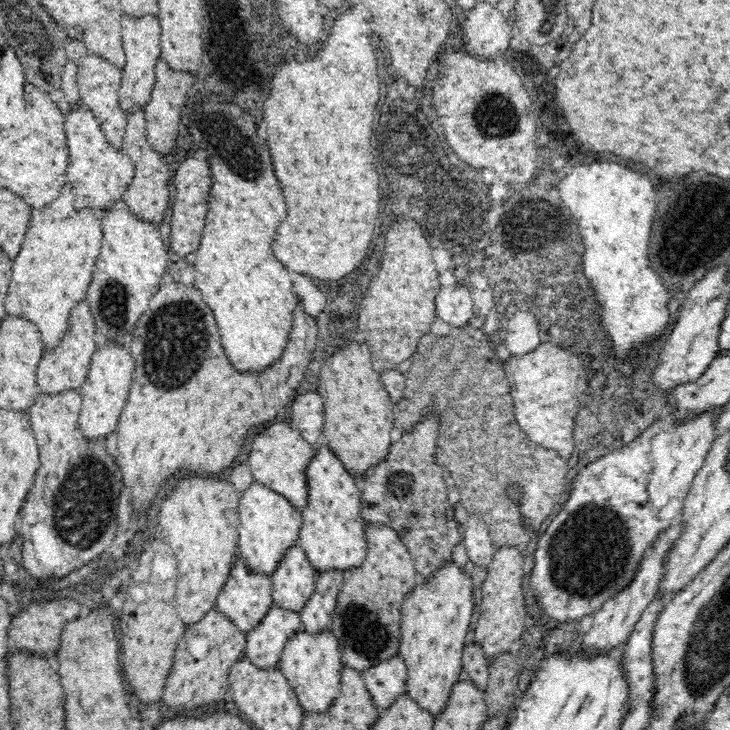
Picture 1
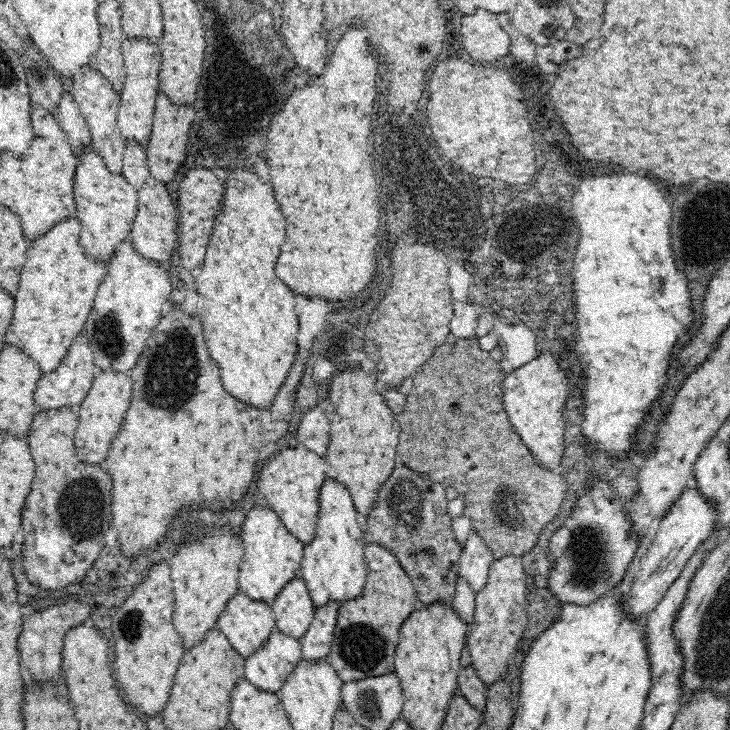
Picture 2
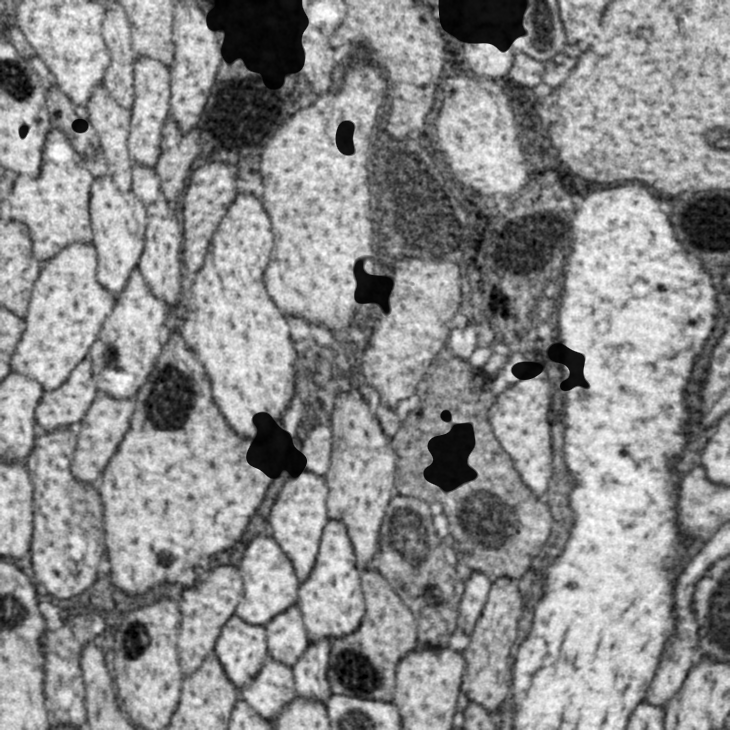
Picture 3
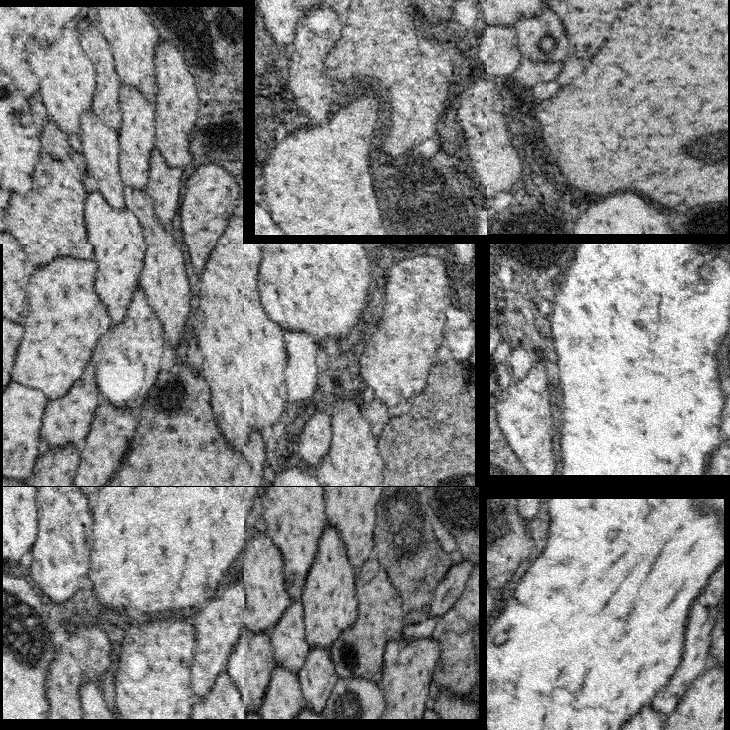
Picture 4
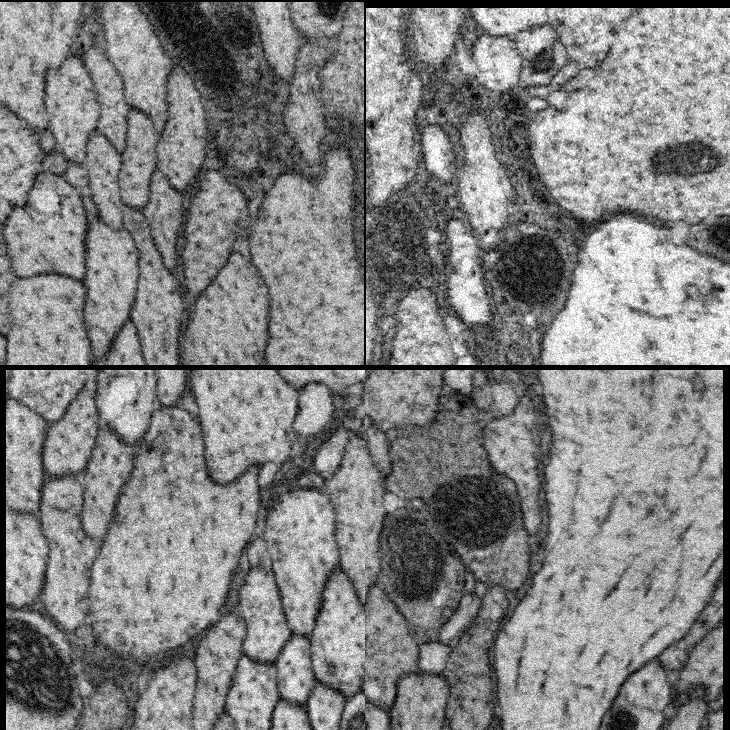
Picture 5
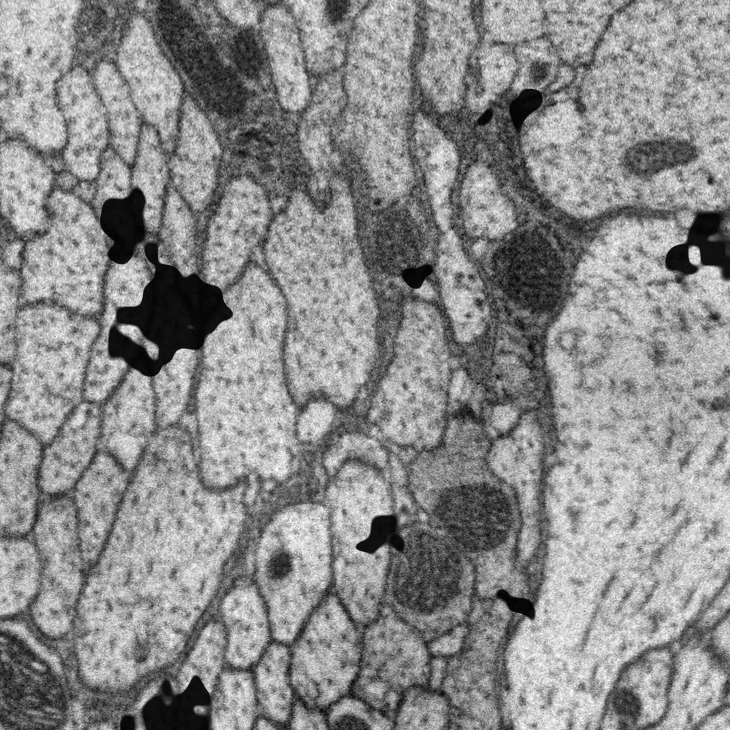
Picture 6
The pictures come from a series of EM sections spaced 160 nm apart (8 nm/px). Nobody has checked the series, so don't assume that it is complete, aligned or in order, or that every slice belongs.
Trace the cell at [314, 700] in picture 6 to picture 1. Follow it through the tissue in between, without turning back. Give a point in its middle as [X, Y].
[333, 532]

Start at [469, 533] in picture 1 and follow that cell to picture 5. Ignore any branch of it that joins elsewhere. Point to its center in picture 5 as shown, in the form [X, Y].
[466, 610]

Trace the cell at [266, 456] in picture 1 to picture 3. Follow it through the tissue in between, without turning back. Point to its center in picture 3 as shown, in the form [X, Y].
[299, 517]

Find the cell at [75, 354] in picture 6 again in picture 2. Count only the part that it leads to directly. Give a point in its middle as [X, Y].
[58, 281]

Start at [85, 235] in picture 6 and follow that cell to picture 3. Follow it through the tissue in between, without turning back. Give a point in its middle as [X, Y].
[57, 207]

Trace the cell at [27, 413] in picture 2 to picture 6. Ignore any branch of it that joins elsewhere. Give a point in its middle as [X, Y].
[16, 488]

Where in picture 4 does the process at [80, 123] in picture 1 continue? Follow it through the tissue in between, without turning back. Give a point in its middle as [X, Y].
[118, 242]

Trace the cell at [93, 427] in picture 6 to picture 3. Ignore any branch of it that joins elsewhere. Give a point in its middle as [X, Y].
[67, 404]

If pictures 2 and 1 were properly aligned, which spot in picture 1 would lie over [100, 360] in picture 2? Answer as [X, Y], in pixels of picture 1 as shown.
[100, 353]

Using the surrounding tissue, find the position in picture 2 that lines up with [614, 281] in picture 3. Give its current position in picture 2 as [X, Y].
[616, 284]

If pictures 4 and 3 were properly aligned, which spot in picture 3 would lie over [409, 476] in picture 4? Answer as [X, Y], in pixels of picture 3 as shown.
[417, 492]

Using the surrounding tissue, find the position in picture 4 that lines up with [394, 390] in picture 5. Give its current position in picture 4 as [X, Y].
[396, 376]

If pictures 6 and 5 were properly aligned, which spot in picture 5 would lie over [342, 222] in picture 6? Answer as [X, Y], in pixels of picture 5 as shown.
[332, 234]

